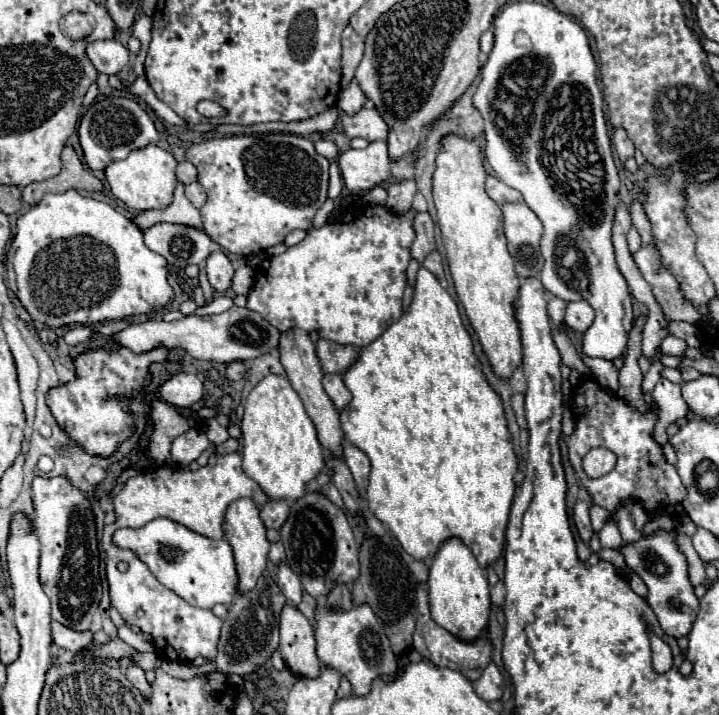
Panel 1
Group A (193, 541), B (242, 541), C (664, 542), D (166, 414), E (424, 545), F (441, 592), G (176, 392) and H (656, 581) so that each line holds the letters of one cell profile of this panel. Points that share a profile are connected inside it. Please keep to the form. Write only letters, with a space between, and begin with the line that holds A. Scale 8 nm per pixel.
A
B
C H
D
E
F
G

